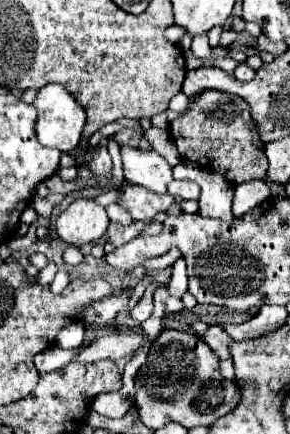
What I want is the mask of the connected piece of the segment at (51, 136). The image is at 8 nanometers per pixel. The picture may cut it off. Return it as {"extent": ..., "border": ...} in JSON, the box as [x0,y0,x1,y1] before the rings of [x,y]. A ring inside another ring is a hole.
{"extent":[33,84,85,152],"border":[[[47,84],[37,90],[37,96],[33,100],[33,106],[37,108],[37,140],[47,148],[57,148],[61,152],[71,152],[81,138],[83,126],[85,126],[85,110],[77,104],[69,92],[59,84]]]}

